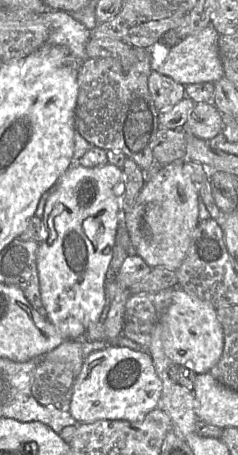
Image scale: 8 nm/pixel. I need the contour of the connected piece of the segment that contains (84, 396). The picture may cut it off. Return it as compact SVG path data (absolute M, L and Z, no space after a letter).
M110 344L104 349L91 352L85 358L73 385L69 411L79 424L98 420L138 421L159 406L161 394L162 382L147 350L135 351L128 347Z

